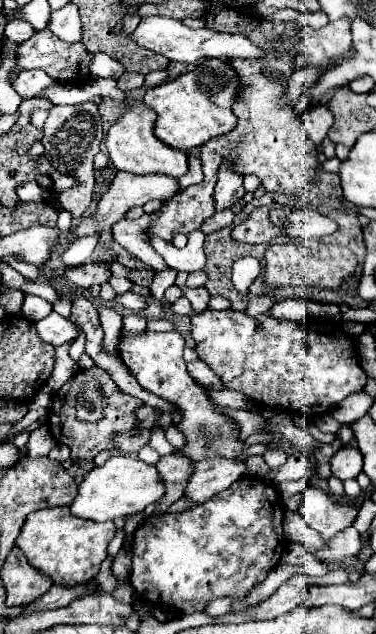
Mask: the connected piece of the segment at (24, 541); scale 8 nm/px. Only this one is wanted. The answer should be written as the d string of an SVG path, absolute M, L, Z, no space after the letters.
M69 506L45 508L27 516L17 546L33 568L39 568L45 576L51 576L57 586L77 586L97 576L101 562L107 558L107 546L115 536L115 522L93 522L71 516Z

